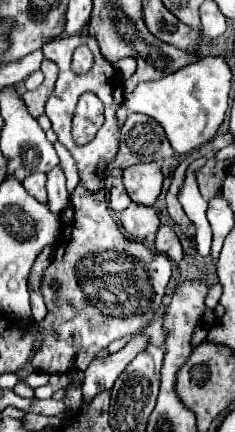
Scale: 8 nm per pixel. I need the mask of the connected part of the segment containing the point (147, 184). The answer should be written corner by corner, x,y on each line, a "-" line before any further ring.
141,163
123,171
123,183
131,201
153,205
161,193
163,173
157,163

